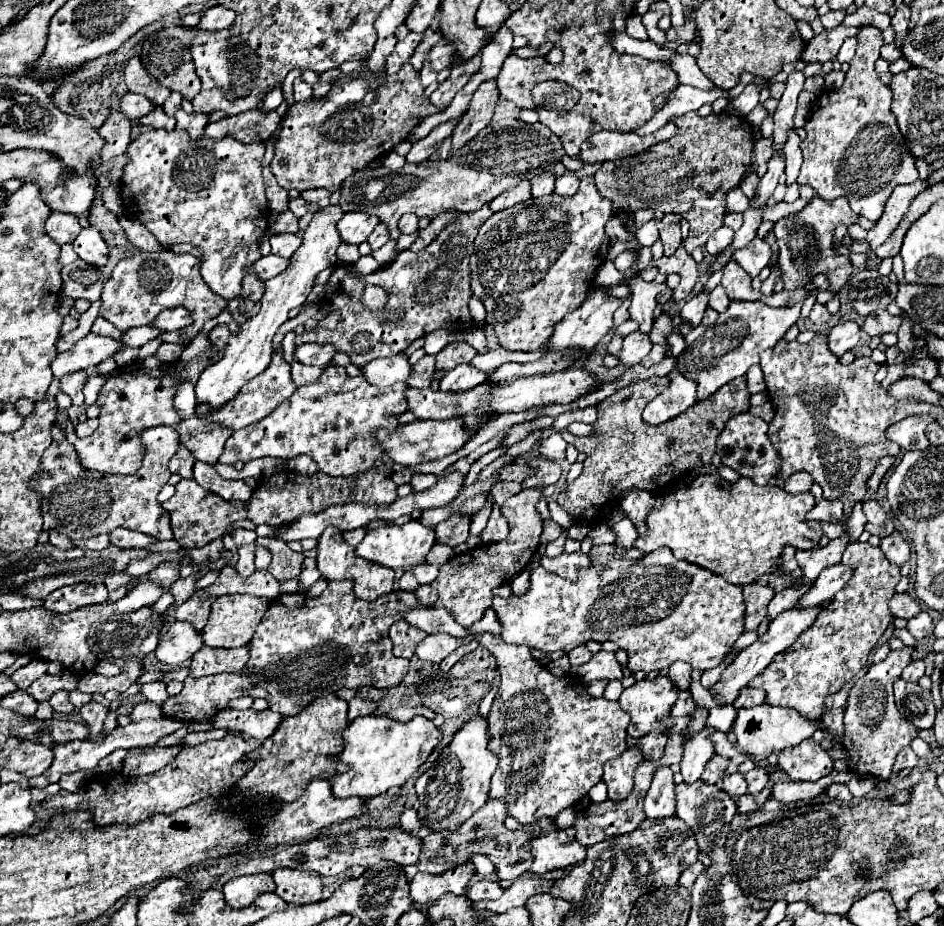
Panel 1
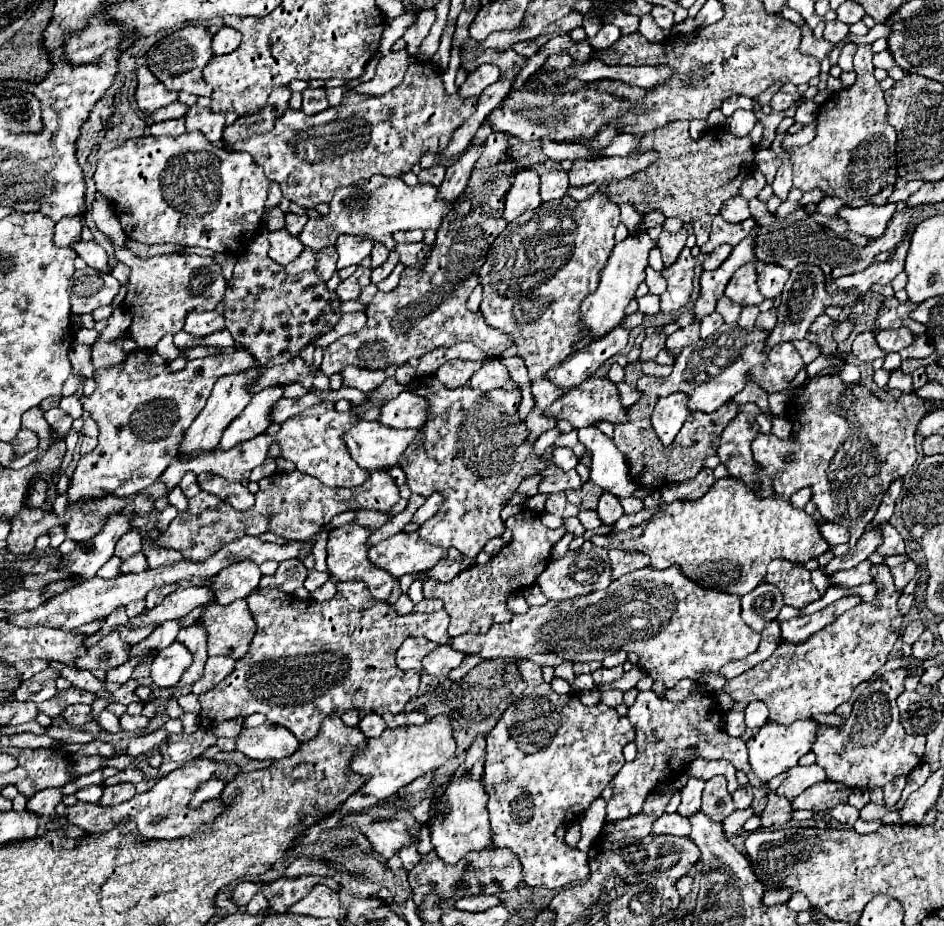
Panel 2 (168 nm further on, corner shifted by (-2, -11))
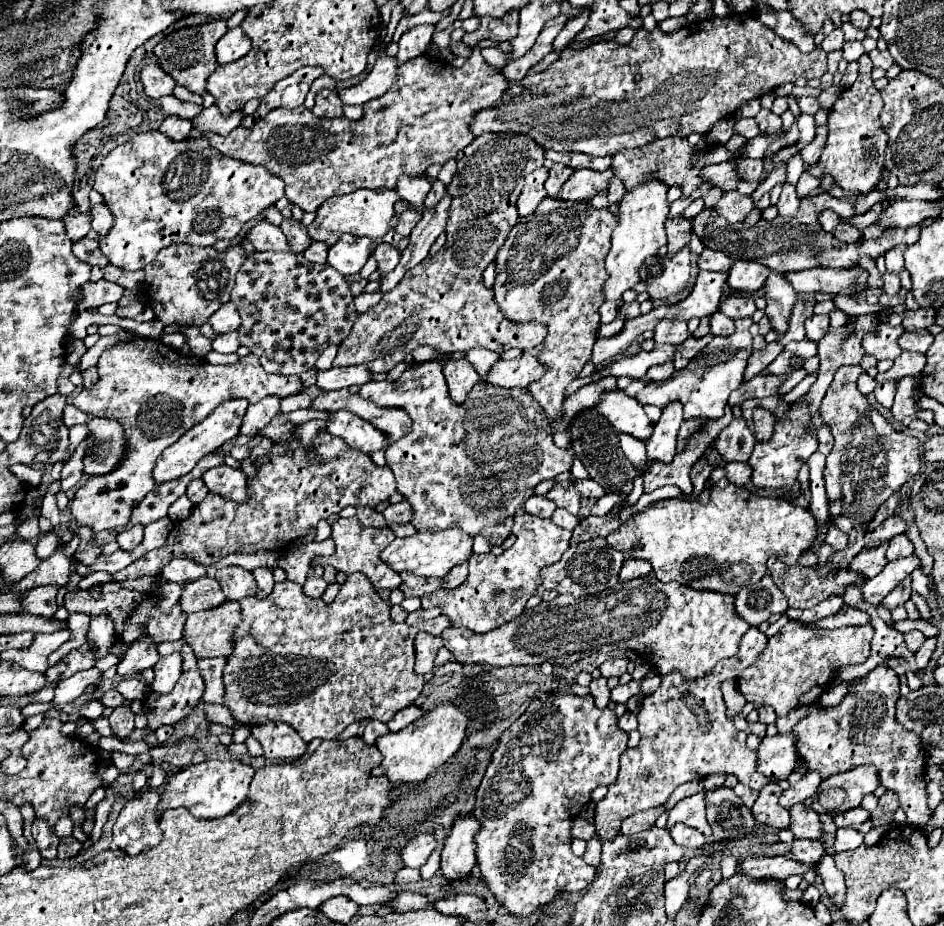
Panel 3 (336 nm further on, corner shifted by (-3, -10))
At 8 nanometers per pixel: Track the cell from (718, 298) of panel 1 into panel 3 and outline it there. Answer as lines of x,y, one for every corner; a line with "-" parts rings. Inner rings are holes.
729,295
727,299
721,301
719,305
719,311
723,311
729,319
743,319
743,317
751,317
755,313
755,303
751,297
743,297
743,295

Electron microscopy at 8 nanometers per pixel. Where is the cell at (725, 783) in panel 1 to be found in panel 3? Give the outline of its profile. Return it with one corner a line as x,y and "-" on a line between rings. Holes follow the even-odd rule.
737,783
737,787
735,787
733,791
735,791
735,793
741,797
743,805
745,805
745,807
749,807
749,809
753,807
753,803
755,803
755,799
757,799
757,795
759,795
757,791
751,791
749,787
745,787
743,783

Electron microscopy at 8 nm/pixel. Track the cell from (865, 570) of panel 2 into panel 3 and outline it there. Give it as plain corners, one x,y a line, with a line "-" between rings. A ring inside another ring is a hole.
879,543
879,547
875,547
875,549
871,549
871,551
863,549
863,551
851,561
849,569
851,569
853,573
863,575
865,579
875,577
875,575
879,575
879,571
887,565
885,551
887,551
887,543

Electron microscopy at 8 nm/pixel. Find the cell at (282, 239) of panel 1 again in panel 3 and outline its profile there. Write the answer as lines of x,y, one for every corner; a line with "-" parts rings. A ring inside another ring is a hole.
261,221
249,229
247,239
253,243
255,251
291,251
283,231
269,221

